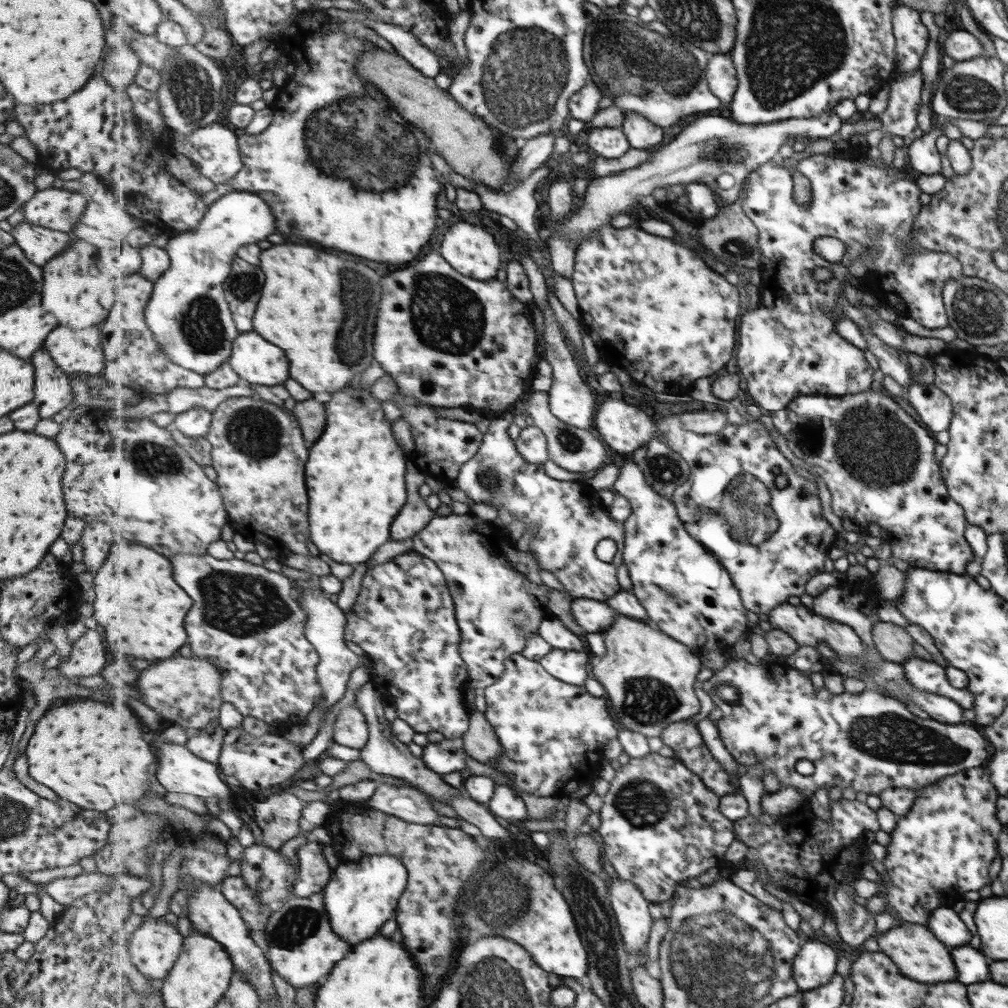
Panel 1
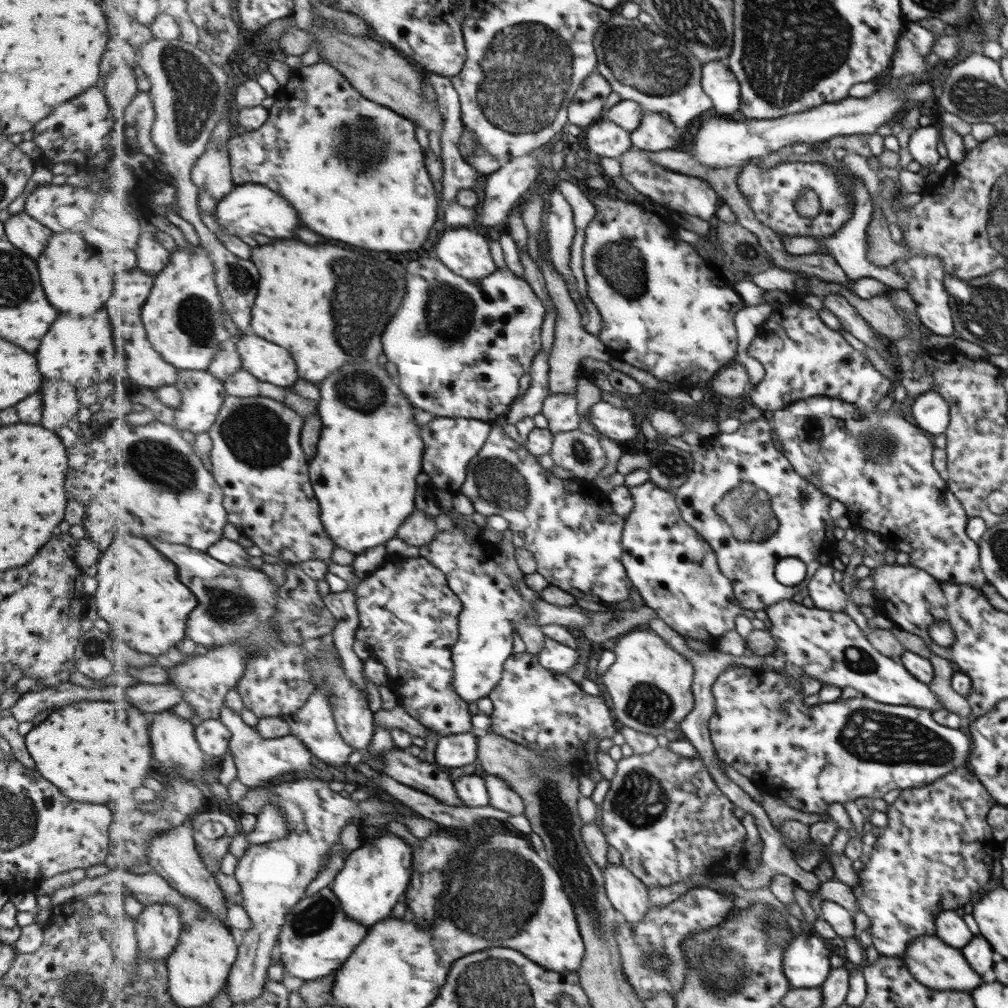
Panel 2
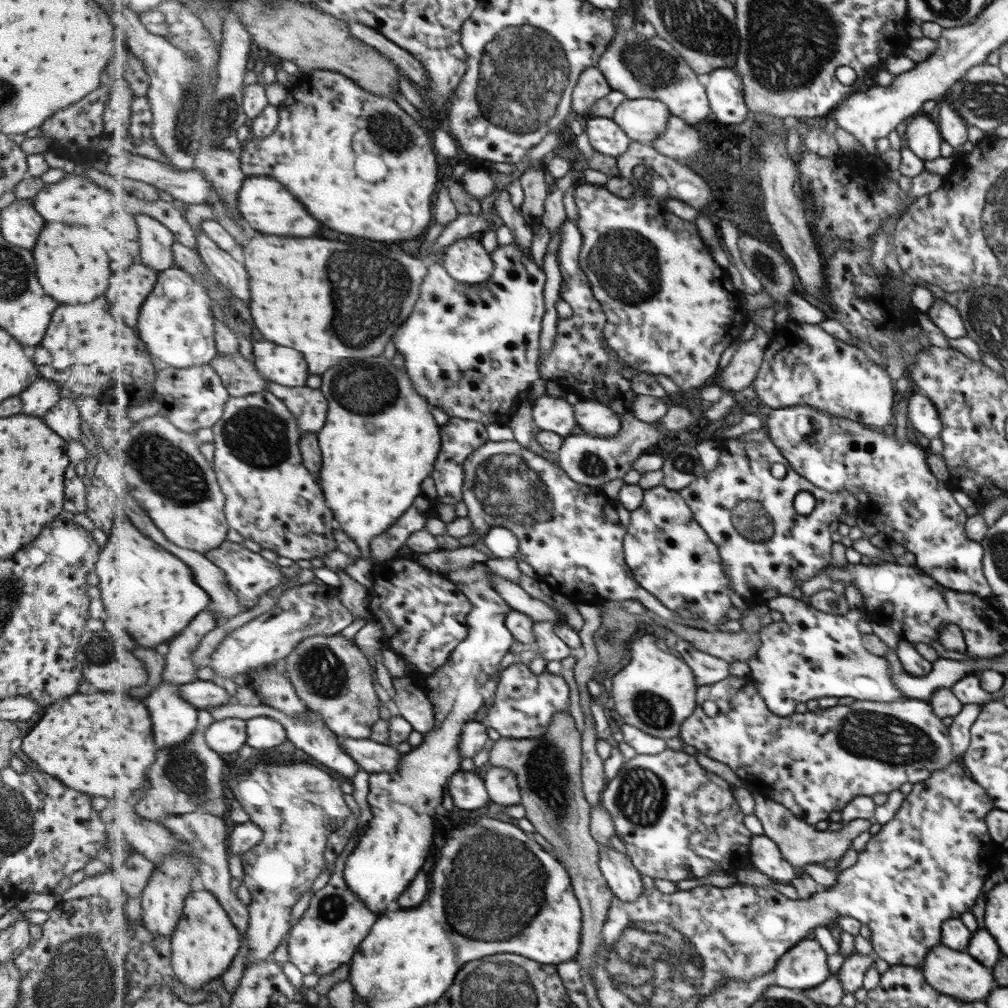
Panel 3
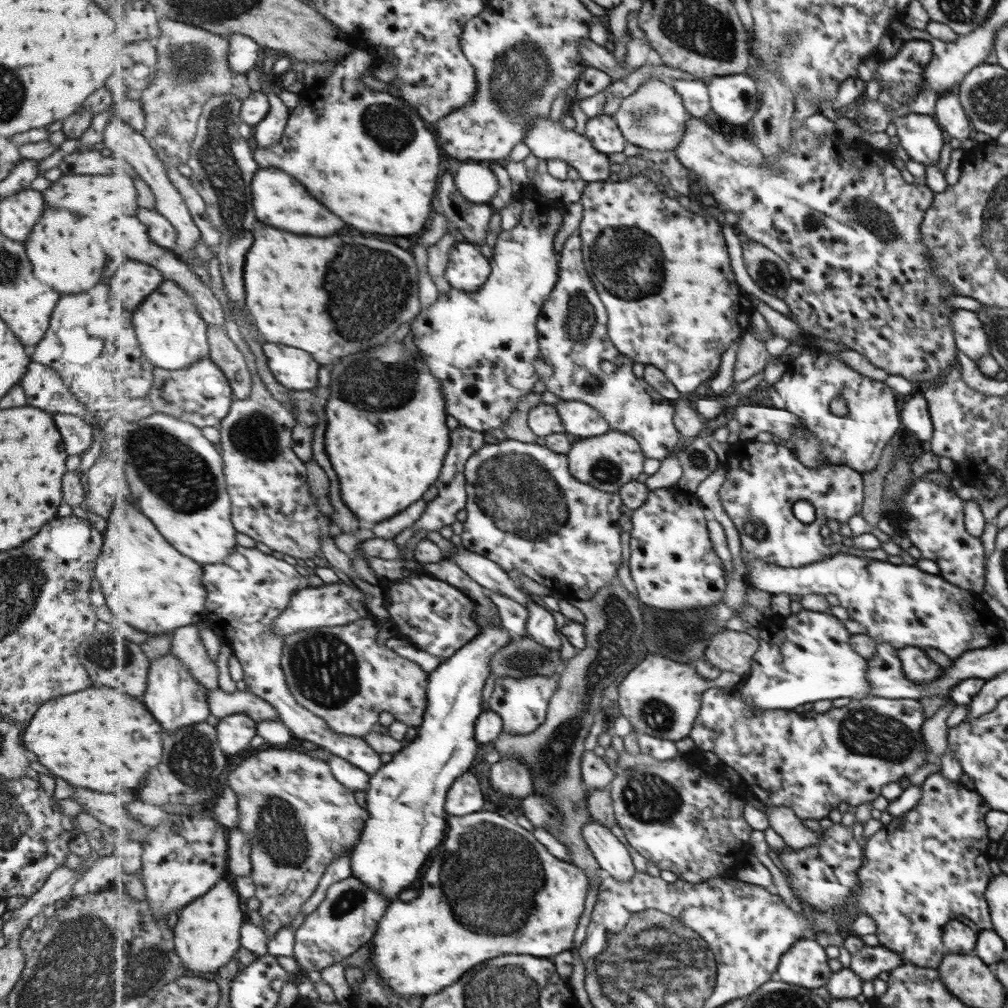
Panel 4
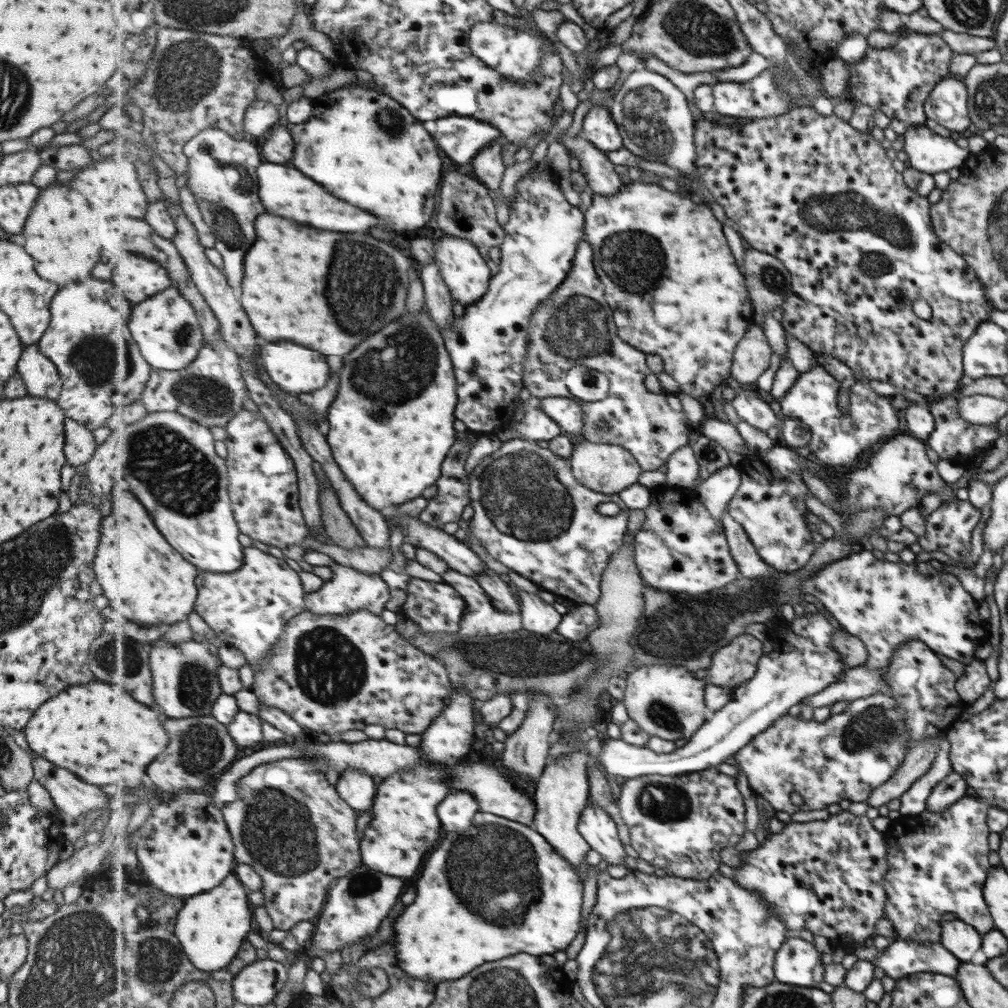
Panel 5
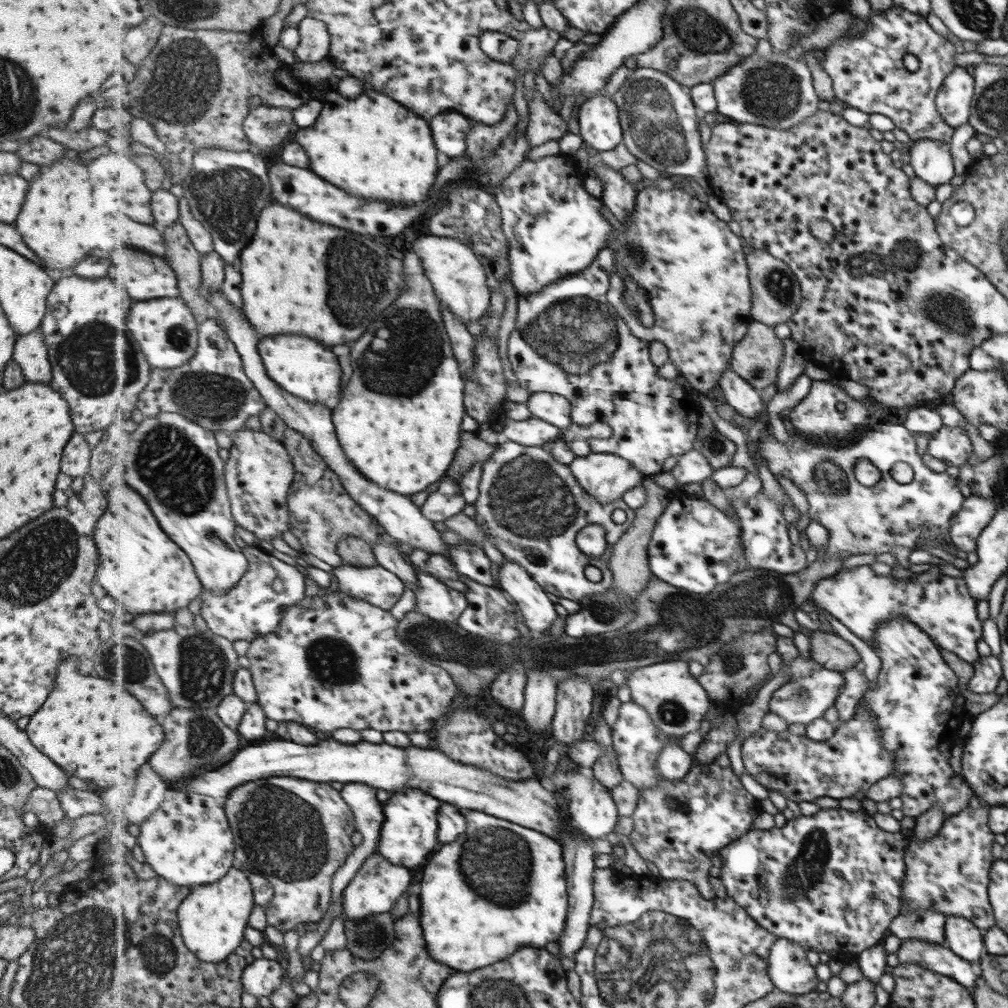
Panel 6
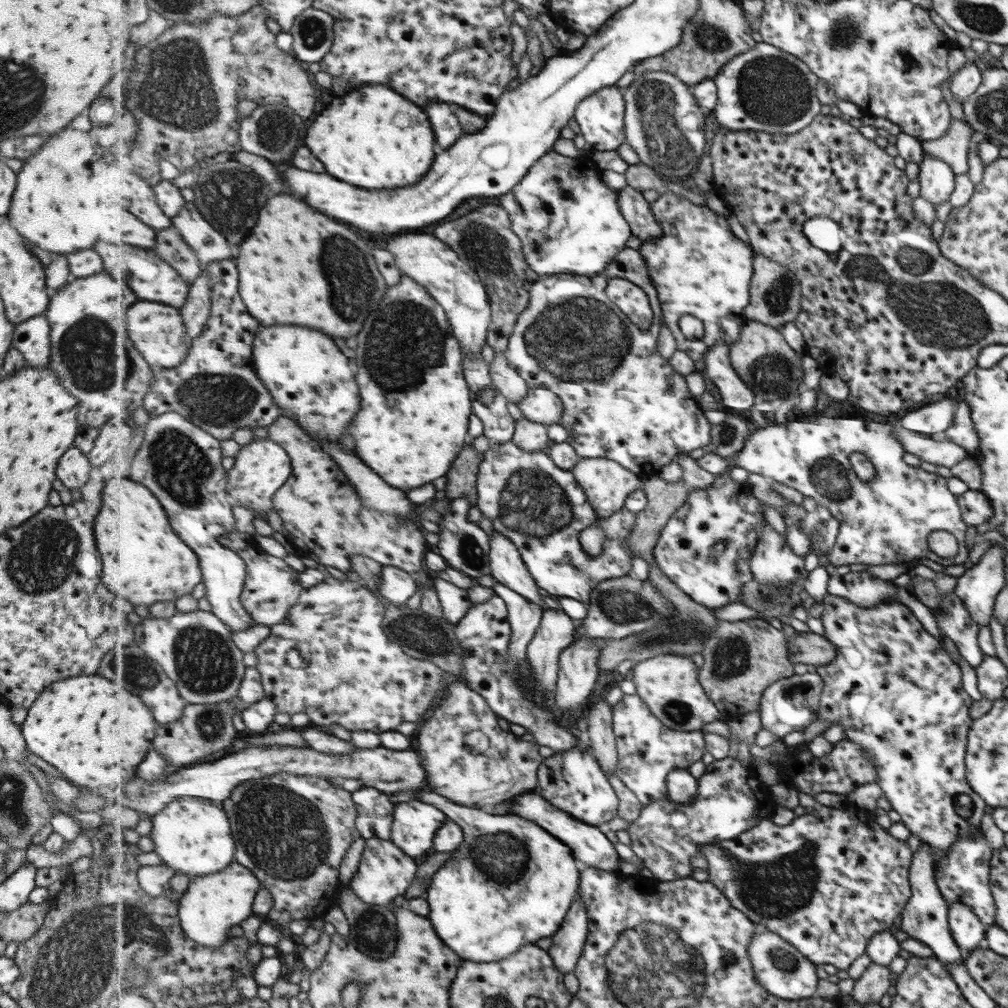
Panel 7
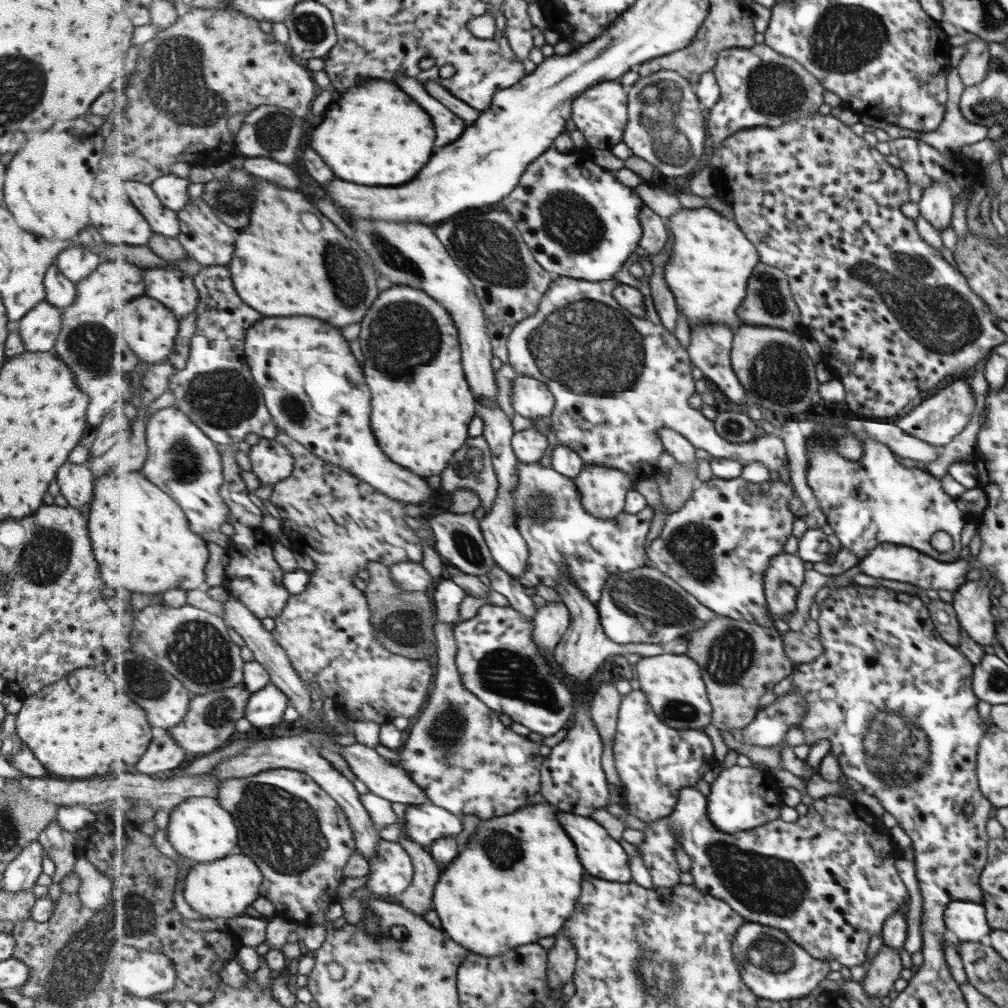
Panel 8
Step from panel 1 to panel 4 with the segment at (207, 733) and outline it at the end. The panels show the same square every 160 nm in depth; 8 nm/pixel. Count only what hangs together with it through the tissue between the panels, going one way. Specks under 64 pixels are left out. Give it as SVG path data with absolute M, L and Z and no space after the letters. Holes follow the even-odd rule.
M245 713L223 717L216 727L221 748L227 754L237 754L249 748L251 740L258 734L258 722Z

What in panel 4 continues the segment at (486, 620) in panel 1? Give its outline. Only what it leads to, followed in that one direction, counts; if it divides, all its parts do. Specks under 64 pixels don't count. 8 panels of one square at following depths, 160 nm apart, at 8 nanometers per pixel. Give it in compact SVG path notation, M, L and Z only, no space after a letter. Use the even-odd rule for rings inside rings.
M490 622L486 624L484 628L481 628L481 633L475 637L471 642L467 643L462 649L459 649L453 656L450 656L449 660L441 662L439 668L430 673L430 679L428 684L428 705L426 710L426 715L424 716L423 724L418 728L418 733L416 737L404 747L401 751L396 753L392 760L387 762L376 774L371 776L371 786L367 790L367 808L370 812L369 820L367 820L366 828L363 830L362 839L360 843L356 845L354 850L351 852L350 856L350 866L351 866L351 876L363 881L368 887L376 890L381 894L389 898L389 900L397 900L397 896L409 888L417 878L419 880L419 870L423 868L425 862L429 862L429 852L433 852L445 838L445 832L447 832L447 820L448 812L445 812L445 800L447 800L450 795L451 787L455 784L456 780L463 777L463 774L472 770L472 764L475 762L475 756L477 756L477 750L479 750L479 741L476 739L476 724L478 723L478 718L482 715L483 706L483 688L489 680L489 676L492 675L490 660L493 659L494 654L497 651L501 651L503 647L506 648L507 643L514 638L514 634L509 631L500 622Z

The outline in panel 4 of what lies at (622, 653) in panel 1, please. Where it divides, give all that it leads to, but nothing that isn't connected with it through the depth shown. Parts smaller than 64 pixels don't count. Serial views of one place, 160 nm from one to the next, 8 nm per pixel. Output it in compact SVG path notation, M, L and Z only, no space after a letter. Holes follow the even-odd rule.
M649 654L617 686L618 708L633 728L654 736L656 739L677 742L685 736L690 736L702 710L702 698L706 690L715 687L733 688L742 681L743 678L740 675L727 670L721 670L719 678L707 680L698 673L693 664L685 664L657 656L657 654Z

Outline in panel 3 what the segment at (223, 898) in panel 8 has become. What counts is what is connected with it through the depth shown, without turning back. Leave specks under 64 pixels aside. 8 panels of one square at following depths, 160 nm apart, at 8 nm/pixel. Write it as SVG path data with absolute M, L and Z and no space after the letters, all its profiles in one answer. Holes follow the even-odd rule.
M200 886L187 898L185 914L172 937L172 967L187 988L201 988L213 978L222 976L242 950L242 933L234 925L214 892Z

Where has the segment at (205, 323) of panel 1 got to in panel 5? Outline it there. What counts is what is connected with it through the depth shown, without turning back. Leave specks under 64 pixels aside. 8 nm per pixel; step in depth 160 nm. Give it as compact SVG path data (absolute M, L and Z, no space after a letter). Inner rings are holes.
M269 161L259 166L257 174L259 174L259 184L261 184L261 200L265 208L277 216L281 214L285 218L293 218L295 222L309 224L321 230L331 230L331 232L333 230L335 232L369 232L381 222L371 212L365 212L357 206L353 208L353 204L331 196L329 190L315 184L315 180L311 180L297 168L289 168L289 166ZM177 286L137 303L137 306L134 304L130 331L135 342L139 344L143 357L152 367L161 371L182 371L189 367L198 358L206 343L194 306Z

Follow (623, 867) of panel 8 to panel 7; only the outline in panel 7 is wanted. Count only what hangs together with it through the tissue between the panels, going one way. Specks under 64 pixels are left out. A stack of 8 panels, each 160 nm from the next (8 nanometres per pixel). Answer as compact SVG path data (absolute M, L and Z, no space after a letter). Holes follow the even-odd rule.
M535 789L531 793L519 796L517 800L507 801L507 805L513 806L510 813L522 816L525 820L534 821L541 828L545 828L550 834L559 837L565 844L570 845L575 858L583 862L587 867L606 870L607 872L620 872L621 859L620 854L615 850L615 843L611 842L597 826L585 824L581 820L575 819L571 813L557 808L551 801L543 797L541 790Z

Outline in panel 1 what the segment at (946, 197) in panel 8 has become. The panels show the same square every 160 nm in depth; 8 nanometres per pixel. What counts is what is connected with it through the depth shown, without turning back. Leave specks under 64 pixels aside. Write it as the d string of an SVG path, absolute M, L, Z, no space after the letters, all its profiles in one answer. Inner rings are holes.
M935 124L928 132L923 133L907 147L907 158L911 168L920 174L932 175L939 173L941 162L936 149L936 138L942 134L940 127Z

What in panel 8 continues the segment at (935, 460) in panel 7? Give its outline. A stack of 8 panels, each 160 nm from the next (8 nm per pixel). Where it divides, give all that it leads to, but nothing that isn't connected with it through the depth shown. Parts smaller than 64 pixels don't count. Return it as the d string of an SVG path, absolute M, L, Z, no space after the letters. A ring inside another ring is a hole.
M865 418L858 421L858 427L869 433L869 437L886 444L891 452L899 453L903 458L911 460L920 460L928 463L935 460L942 452L943 448L927 444L926 441L919 440L903 432L897 425L886 422L867 422Z

